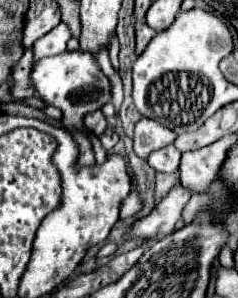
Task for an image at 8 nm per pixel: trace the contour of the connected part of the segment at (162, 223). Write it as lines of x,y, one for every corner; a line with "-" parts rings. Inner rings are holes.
181,184
173,186
169,194
155,206
155,210
149,216
137,220
131,226
131,238
157,236
159,230
173,232
189,198
191,198
191,190
185,190
185,186

